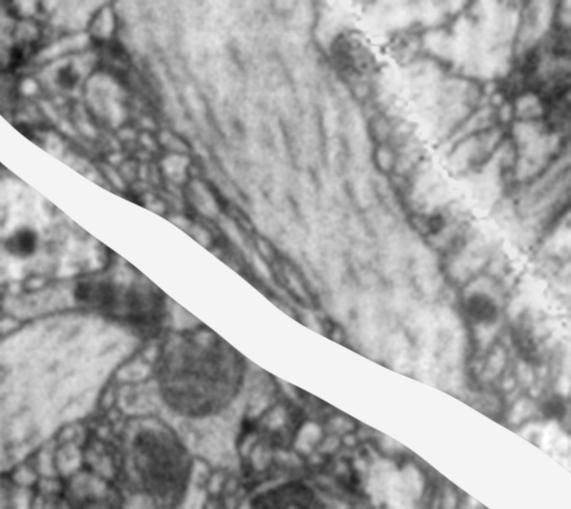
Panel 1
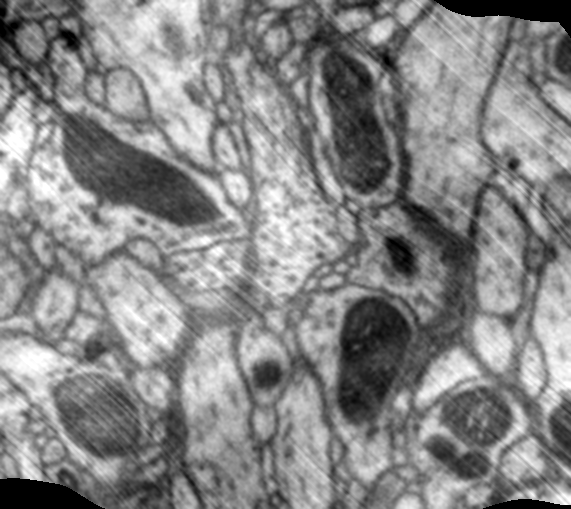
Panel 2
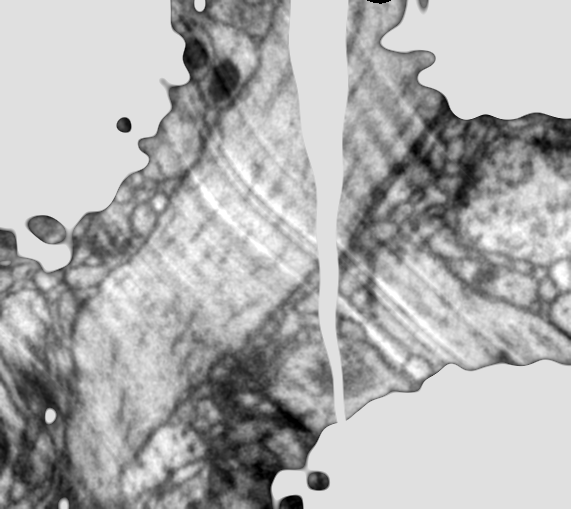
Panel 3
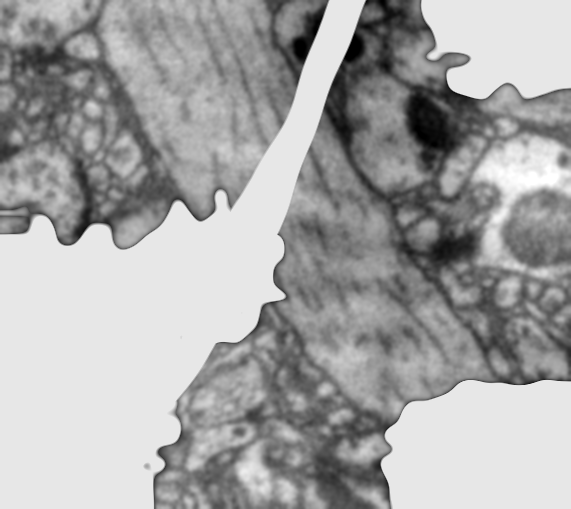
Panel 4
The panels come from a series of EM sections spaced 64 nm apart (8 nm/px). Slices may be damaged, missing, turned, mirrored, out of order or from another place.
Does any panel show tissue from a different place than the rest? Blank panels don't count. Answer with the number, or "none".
2

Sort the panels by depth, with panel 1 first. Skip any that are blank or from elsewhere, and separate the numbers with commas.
1, 3, 4

